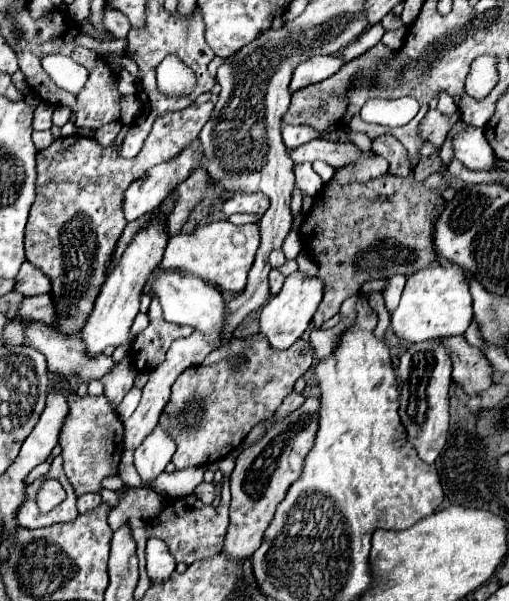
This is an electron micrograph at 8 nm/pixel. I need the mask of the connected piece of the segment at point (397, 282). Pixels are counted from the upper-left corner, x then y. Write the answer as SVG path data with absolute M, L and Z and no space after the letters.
M394 275L394 277L386 279L386 287L382 289L382 295L384 295L384 301L386 301L386 309L390 313L396 309L398 301L400 301L404 283L406 283L406 277L404 275Z

